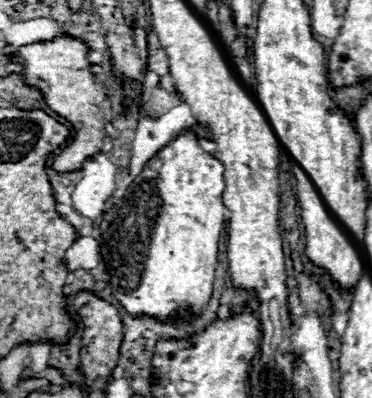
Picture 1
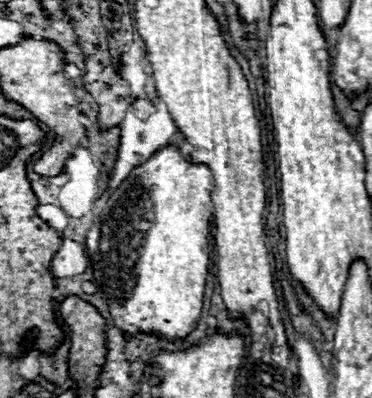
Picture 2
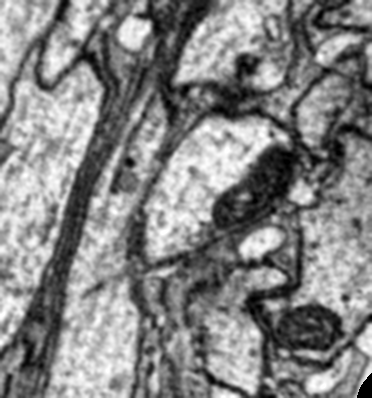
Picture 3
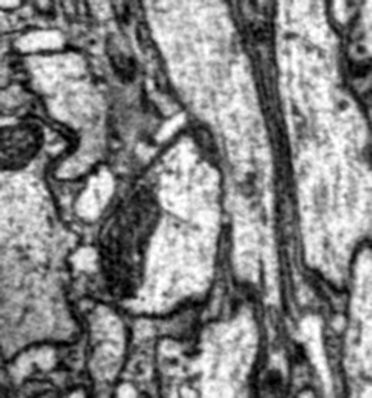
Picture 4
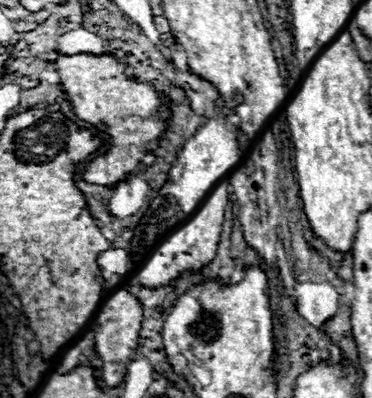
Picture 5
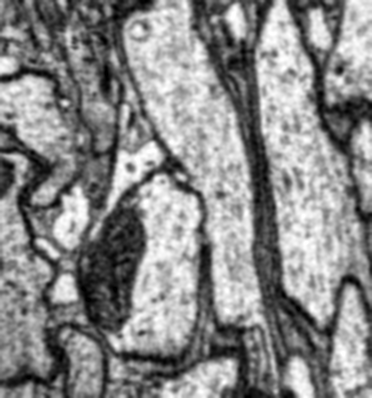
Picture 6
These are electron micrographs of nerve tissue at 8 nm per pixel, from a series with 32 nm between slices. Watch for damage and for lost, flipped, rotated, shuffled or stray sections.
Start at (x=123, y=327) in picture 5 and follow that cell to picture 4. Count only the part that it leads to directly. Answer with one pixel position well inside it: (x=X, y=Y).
(x=108, y=336)

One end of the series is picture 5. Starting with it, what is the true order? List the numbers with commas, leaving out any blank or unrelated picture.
5, 3, 4, 1, 6, 2

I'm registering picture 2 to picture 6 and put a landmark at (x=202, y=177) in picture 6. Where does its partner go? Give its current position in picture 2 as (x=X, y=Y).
(x=213, y=148)

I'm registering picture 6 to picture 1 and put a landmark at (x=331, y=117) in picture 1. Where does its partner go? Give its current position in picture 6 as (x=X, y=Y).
(x=322, y=133)

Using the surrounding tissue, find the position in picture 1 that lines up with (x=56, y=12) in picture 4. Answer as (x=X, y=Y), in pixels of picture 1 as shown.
(x=63, y=2)

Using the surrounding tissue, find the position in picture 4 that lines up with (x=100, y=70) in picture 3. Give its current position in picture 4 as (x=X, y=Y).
(x=322, y=273)

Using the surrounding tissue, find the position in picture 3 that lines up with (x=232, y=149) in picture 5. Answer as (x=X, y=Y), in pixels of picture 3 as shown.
(x=142, y=233)

